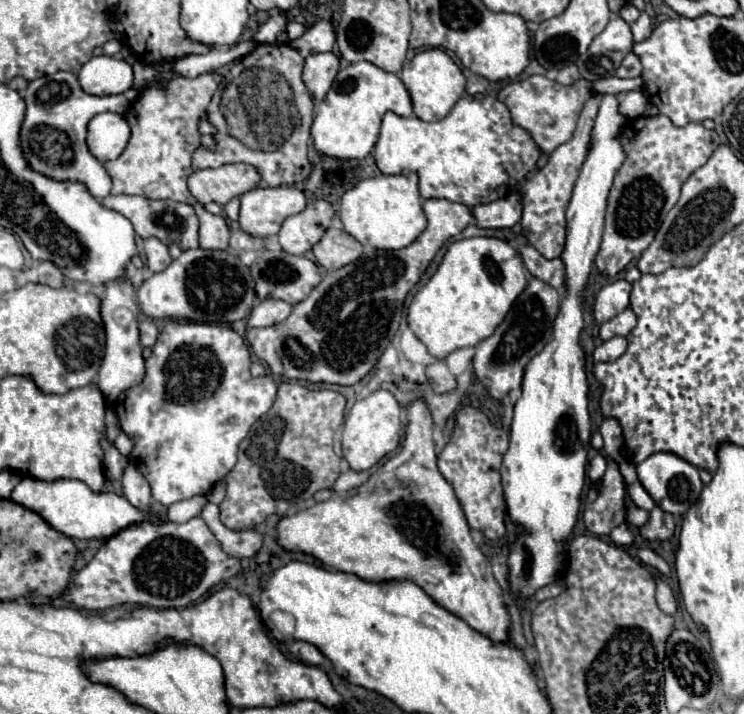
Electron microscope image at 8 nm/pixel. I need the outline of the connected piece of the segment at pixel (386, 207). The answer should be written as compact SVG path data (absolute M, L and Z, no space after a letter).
M416 173L408 175L378 175L360 181L342 195L340 221L346 233L358 239L362 245L374 245L376 249L404 249L426 227L426 219L420 205Z

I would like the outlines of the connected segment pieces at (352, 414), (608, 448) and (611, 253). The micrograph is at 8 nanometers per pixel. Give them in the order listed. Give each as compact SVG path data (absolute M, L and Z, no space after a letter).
M384 389L374 391L366 399L356 401L354 407L348 411L342 429L342 455L348 461L350 469L366 471L372 465L376 465L384 455L398 449L402 433L404 433L402 407L398 405L398 401L390 391Z
M608 417L602 421L600 425L600 433L604 437L604 451L608 453L608 457L612 457L616 463L620 463L622 457L622 427L614 417Z
M656 115L630 119L622 131L622 145L626 151L626 161L616 173L608 197L606 227L594 261L598 271L606 277L616 277L652 243L666 213L676 205L680 187L692 171L708 161L712 151L720 145L720 137L702 123L676 127L666 115Z

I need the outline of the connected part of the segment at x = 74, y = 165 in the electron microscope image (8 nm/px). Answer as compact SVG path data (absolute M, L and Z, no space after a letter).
M58 71L54 75L44 75L40 79L30 81L24 95L26 117L20 131L20 143L30 167L52 179L82 181L98 201L108 197L112 181L104 171L102 163L88 151L86 125L94 115L104 111L124 113L144 89L146 87L132 87L118 95L98 97L86 93L80 87L76 75L68 71Z

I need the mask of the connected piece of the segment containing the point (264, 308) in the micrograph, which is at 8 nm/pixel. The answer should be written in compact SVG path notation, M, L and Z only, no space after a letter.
M266 299L256 303L248 315L248 327L270 327L282 323L292 311L292 305L276 299Z

